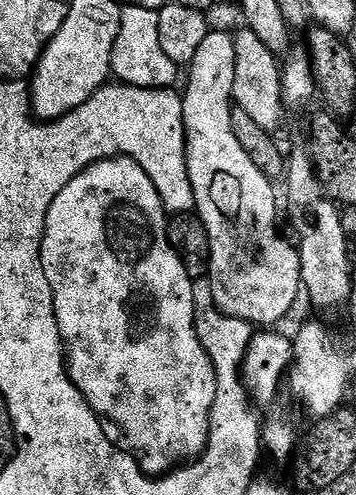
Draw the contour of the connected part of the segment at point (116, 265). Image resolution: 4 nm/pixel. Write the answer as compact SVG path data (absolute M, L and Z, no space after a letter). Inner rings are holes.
M123 157L107 158L104 162L88 166L83 173L75 176L75 180L71 180L71 184L67 184L67 188L63 188L59 196L55 196L55 204L51 204L47 212L45 235L41 241L41 263L47 276L47 284L51 284L59 332L67 347L70 380L75 384L75 388L79 388L79 392L97 413L98 418L106 423L114 422L129 437L130 444L134 446L132 449L145 453L139 458L143 473L147 476L164 476L205 453L205 447L211 441L217 377L213 362L197 334L197 309L193 303L195 282L189 277L189 267L179 260L179 256L171 248L167 211L161 202L161 193L155 188L155 184L151 184L151 178L147 176L147 172L143 172L143 168L139 168L139 164L133 162L133 159Z

